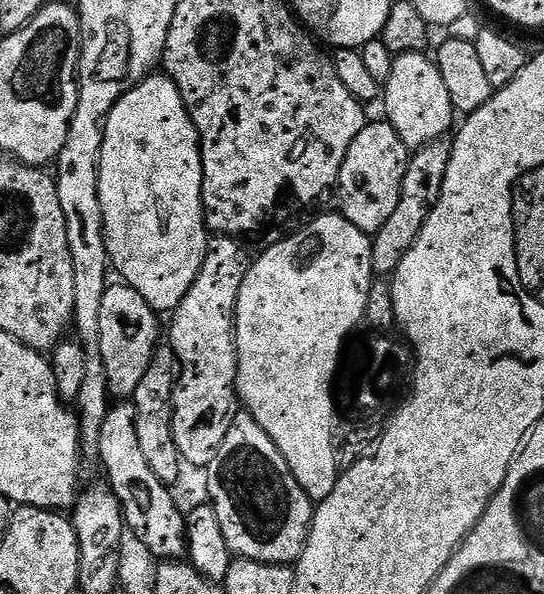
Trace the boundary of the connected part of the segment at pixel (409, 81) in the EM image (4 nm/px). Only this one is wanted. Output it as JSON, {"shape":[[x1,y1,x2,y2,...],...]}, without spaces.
{"shape":[[403,53,393,57,390,80,382,86,383,102,383,117,410,148,430,144,453,129,450,91,442,81,442,72,438,72,435,61,427,53]]}

